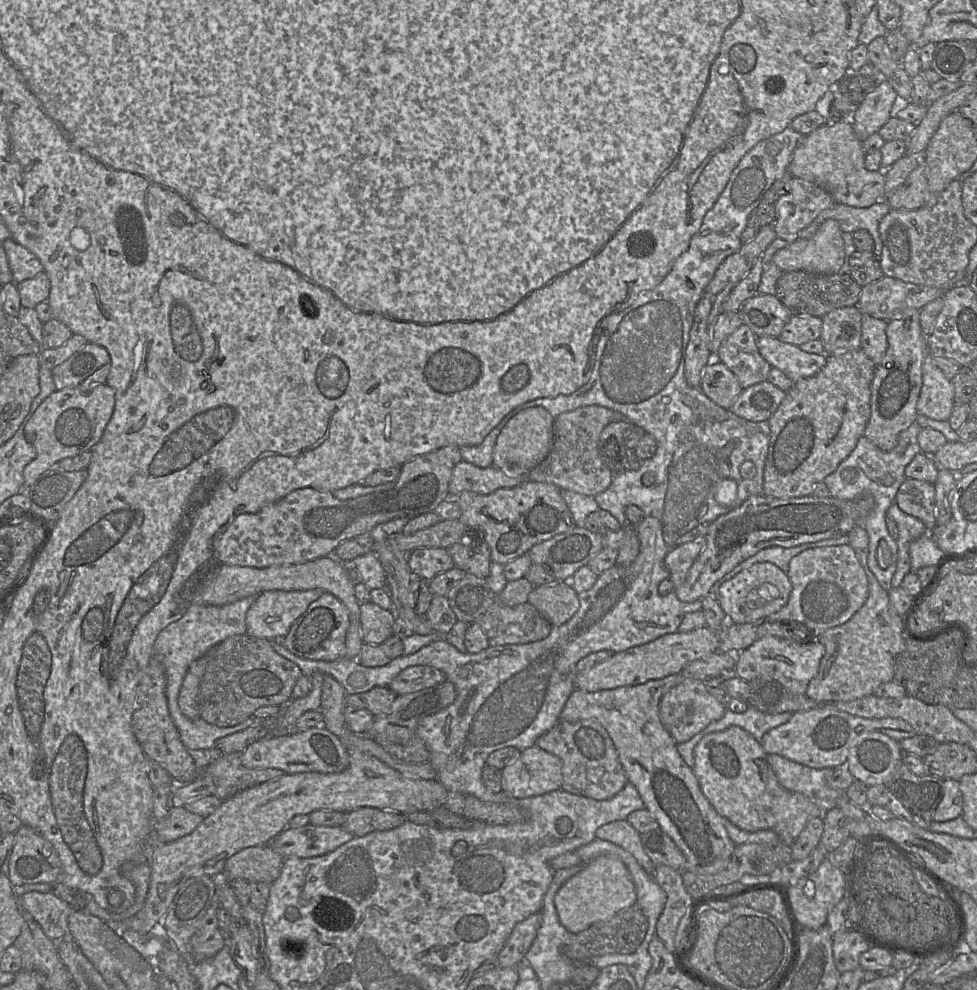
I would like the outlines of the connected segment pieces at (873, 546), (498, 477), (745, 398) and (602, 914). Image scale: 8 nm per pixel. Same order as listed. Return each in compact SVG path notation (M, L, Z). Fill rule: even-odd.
M912 423L898 438L897 445L890 451L883 451L876 447L869 439L859 438L854 450L842 461L837 469L828 475L823 482L828 487L832 497L842 500L853 500L862 493L870 493L875 502L874 510L862 522L869 537L869 552L867 565L881 587L889 592L892 589L892 577L896 571L898 559L897 541L893 539L886 526L886 514L889 507L895 502L896 494L905 481L905 468L913 458L921 452L918 435L923 428L917 423ZM881 541L884 541L891 551L891 565L882 569L877 562L876 552Z
M462 460L452 471L449 498L456 498L464 491L489 495L501 488L515 488L527 480L528 475L510 477L495 466L480 468Z
M766 380L743 389L730 410L752 422L768 421L785 396L785 391Z
M600 856L587 863L555 895L554 903L561 924L578 934L594 924L612 919L636 903L636 888L625 864L615 857Z

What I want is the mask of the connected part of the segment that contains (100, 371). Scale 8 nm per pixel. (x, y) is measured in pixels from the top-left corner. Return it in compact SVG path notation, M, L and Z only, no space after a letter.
M87 342L52 370L55 388L91 388L106 383L110 365L110 355L103 346Z

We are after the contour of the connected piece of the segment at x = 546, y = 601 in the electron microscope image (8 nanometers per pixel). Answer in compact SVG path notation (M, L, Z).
M569 582L535 587L528 603L555 627L567 623L580 606L578 593Z

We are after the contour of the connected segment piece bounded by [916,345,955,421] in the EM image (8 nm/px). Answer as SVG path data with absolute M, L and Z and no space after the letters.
M927 345L922 366L922 387L916 405L917 412L936 421L948 421L954 405L953 385L935 365Z

